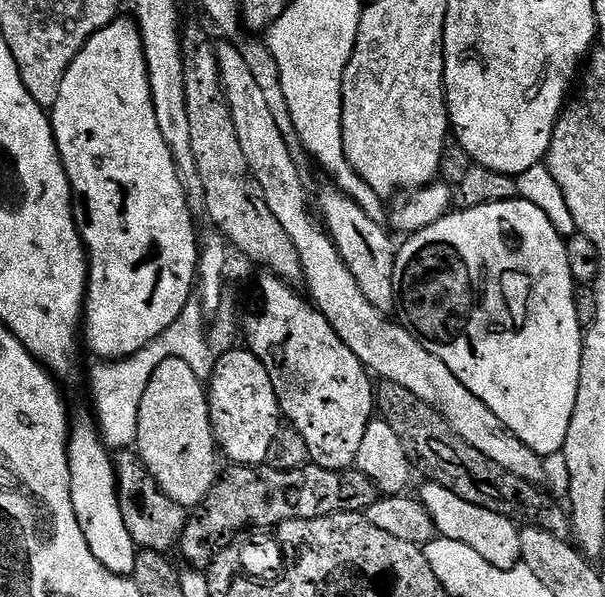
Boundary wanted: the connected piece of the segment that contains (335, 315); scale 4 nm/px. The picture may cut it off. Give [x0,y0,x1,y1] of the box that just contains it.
[216,40,546,484]

